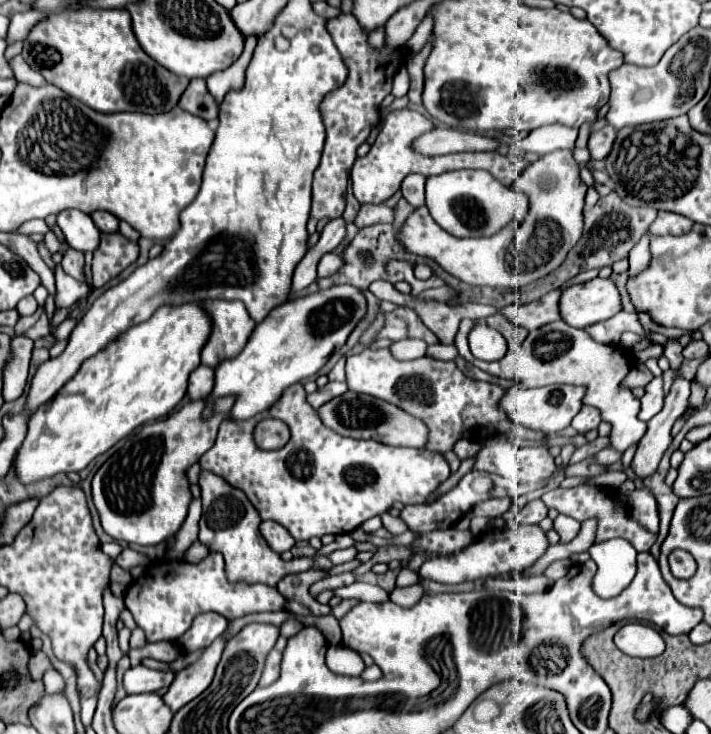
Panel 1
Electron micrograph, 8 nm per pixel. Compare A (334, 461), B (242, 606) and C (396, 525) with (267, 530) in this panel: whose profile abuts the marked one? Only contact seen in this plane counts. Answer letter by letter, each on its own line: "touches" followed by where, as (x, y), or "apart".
A: touches (282, 525)
B: apart
C: apart

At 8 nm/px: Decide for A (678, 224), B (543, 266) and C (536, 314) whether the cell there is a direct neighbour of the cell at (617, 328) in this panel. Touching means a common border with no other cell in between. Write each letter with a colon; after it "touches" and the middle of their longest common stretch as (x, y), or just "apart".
A: apart
B: apart
C: apart

